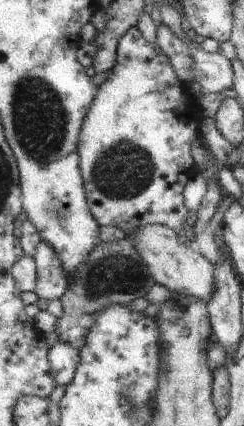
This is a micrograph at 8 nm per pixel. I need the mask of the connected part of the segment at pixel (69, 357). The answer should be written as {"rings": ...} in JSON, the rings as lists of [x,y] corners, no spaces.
{"rings":[[[58,341],[49,349],[49,362],[53,368],[53,376],[58,385],[72,383],[76,377],[77,367],[81,362],[81,353],[64,341]]]}

